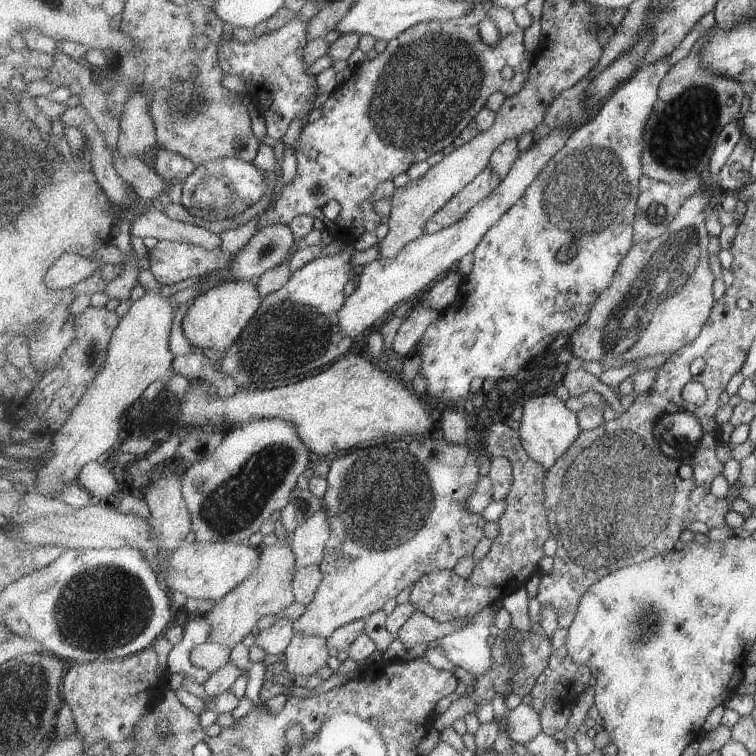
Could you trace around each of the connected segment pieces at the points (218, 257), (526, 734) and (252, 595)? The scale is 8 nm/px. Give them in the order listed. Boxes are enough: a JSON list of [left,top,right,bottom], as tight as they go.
[[150,241,237,285],[506,705,543,745],[206,537,298,648]]

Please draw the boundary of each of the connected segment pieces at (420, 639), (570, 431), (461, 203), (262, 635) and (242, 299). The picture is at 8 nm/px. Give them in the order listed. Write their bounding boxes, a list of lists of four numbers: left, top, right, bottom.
[[398,611,473,647],[520,394,582,470],[425,167,502,233],[255,618,295,656],[183,281,264,352]]

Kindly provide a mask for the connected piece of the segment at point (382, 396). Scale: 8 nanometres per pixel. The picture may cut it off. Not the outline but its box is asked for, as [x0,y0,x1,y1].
[178,354,433,457]

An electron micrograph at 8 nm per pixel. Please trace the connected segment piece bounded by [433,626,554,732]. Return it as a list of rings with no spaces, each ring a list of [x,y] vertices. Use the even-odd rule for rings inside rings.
[[[510,626],[506,630],[501,630],[501,634],[496,637],[496,641],[492,646],[493,665],[490,670],[479,676],[475,680],[475,692],[471,696],[463,696],[458,700],[453,701],[449,708],[441,715],[435,715],[433,727],[436,730],[443,731],[453,722],[464,719],[467,714],[476,715],[479,708],[486,703],[491,702],[497,694],[508,697],[510,694],[515,694],[520,697],[530,695],[535,689],[539,676],[545,672],[551,656],[554,654],[554,646],[552,638],[547,634],[535,634],[535,630],[521,631]],[[510,643],[518,643],[518,657],[513,660],[511,656]]]

